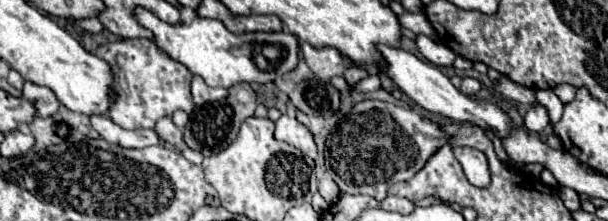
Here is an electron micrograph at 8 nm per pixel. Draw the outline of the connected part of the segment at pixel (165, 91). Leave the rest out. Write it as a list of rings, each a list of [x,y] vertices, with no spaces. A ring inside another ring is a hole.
[[[145,38],[115,40],[99,46],[95,50],[95,56],[103,58],[111,66],[115,100],[109,106],[107,116],[121,128],[153,128],[159,118],[171,116],[175,110],[191,112],[195,108],[189,90],[193,74],[183,64],[163,54],[153,42]]]

